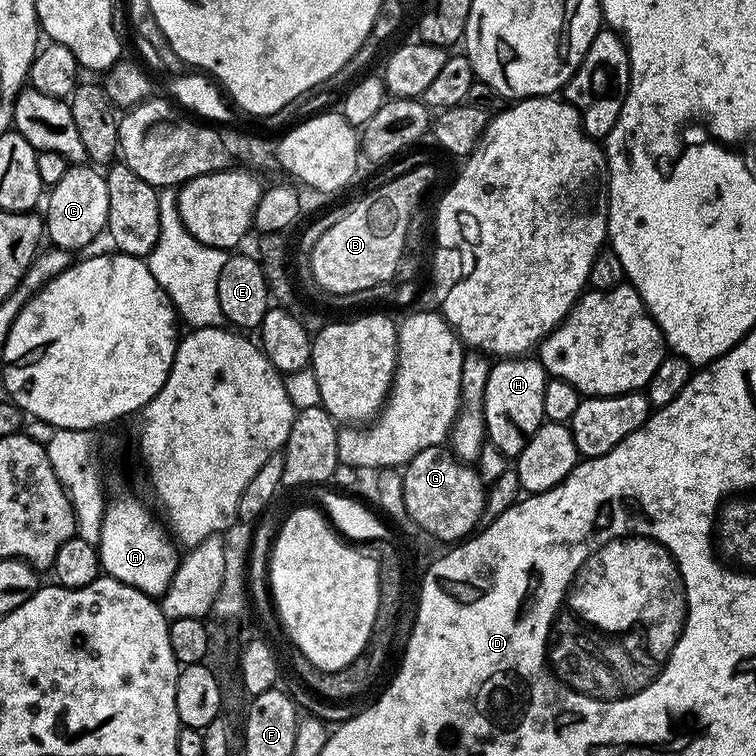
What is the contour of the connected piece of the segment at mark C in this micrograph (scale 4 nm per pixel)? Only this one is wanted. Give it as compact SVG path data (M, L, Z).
M80 162L70 166L46 196L46 236L57 248L73 250L95 242L107 229L110 214L110 197L106 195L105 173Z

